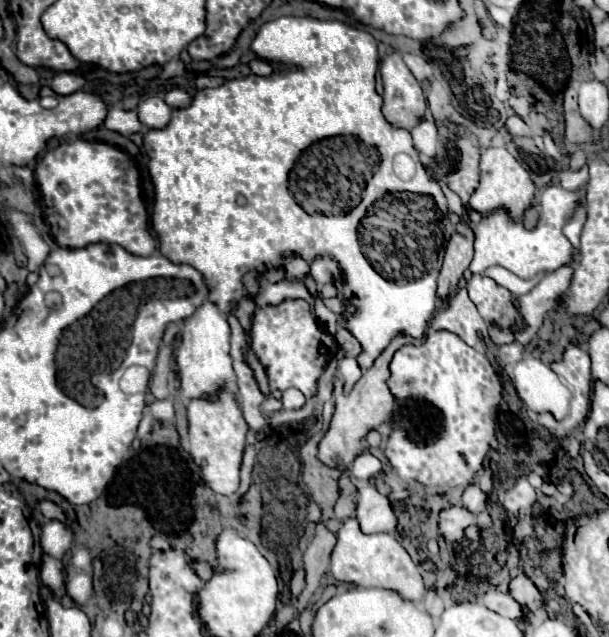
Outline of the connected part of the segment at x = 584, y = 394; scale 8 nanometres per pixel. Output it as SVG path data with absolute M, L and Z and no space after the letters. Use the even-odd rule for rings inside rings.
M571 342L565 348L563 358L551 364L551 368L555 374L559 374L567 382L567 386L573 392L571 410L563 420L537 416L537 422L545 426L551 434L559 438L567 438L575 428L583 426L583 420L587 418L587 412L589 412L591 388L593 388L593 378L589 372L589 354L577 342Z

